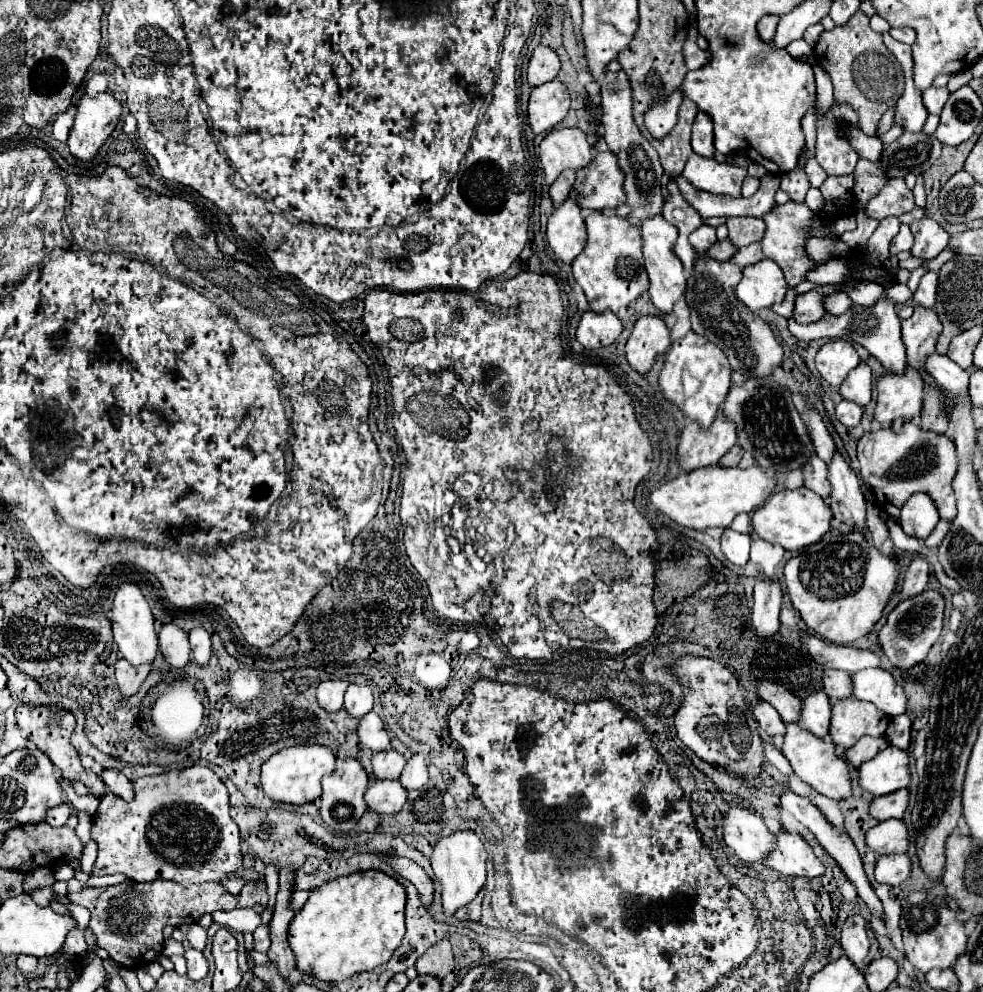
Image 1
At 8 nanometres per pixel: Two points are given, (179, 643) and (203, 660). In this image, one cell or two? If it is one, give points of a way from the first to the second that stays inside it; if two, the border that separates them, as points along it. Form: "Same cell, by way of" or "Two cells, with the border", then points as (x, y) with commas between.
Two cells, with the border (188, 630), (193, 662)

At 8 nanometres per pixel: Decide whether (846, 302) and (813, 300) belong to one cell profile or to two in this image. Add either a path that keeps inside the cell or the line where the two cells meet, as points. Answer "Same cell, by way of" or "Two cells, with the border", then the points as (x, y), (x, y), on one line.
Two cells, with the border (827, 316), (824, 305), (825, 298), (827, 296), (836, 294), (837, 292), (841, 291)

